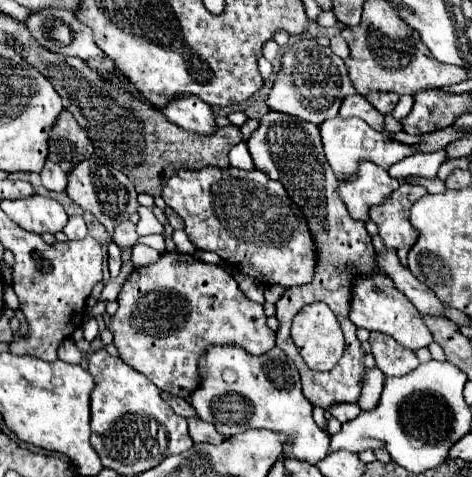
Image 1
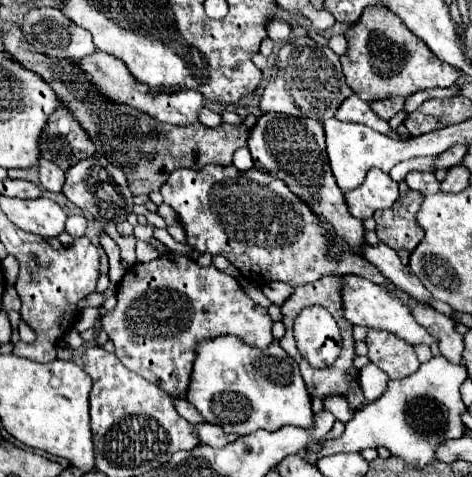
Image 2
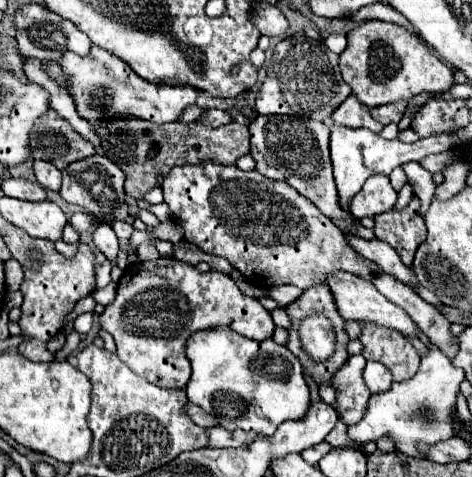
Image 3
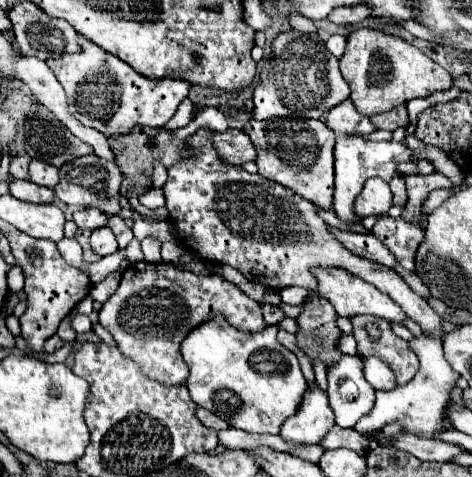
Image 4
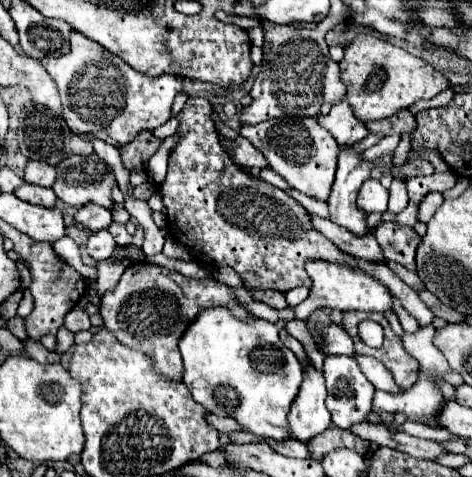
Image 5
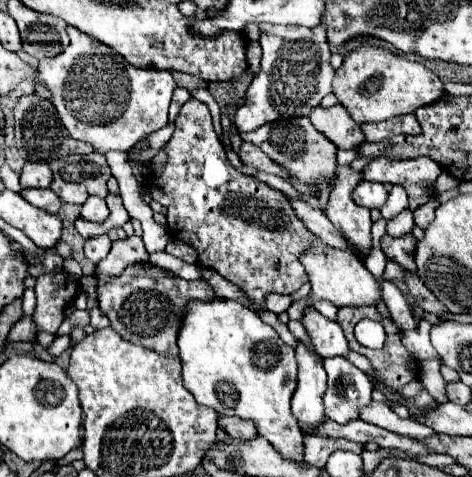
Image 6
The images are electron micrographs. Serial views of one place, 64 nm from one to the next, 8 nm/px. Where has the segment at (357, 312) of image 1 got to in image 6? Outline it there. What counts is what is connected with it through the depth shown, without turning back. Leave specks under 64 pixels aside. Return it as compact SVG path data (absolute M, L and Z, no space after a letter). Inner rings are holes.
M316 242L312 250L308 250L308 252L304 252L300 256L300 262L304 264L304 268L306 268L308 276L310 276L310 284L312 284L310 300L304 306L304 310L314 308L314 304L320 302L320 300L328 300L328 302L332 302L338 308L342 308L342 306L352 306L352 308L378 306L378 302L382 302L382 288L380 288L380 284L366 270L362 260L356 258L356 254L352 254L352 252L334 250L334 248L326 246L324 242Z

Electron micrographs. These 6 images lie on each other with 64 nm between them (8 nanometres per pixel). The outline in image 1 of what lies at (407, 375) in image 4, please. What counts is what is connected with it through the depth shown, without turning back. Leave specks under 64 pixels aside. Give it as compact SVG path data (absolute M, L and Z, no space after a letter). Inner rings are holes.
M370 332L370 344L372 344L372 354L376 358L376 366L386 376L404 376L420 364L414 352L402 348L394 338L386 334Z

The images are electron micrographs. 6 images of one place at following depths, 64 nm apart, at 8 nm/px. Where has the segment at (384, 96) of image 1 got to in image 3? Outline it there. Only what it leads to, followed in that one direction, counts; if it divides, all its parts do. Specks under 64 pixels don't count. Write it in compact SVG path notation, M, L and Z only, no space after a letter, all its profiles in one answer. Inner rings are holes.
M402 100L402 102L396 102L396 104L384 104L380 108L372 108L370 114L372 114L372 118L376 118L378 122L382 122L386 126L390 122L400 122L404 108L406 108L406 102Z

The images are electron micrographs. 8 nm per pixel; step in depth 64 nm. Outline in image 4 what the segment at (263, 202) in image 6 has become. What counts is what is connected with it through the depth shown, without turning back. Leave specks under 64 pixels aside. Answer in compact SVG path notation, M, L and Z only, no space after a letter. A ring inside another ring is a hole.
M200 128L190 136L196 154L168 168L168 180L162 188L170 212L170 224L176 228L178 242L184 248L196 250L204 260L228 264L240 270L250 282L274 290L302 286L308 292L314 292L318 280L312 276L312 268L344 268L388 294L408 318L420 324L424 334L436 338L446 334L442 328L444 320L424 298L412 292L394 270L348 252L348 248L332 236L314 204L290 188L266 180L260 174L248 174L240 166L224 164L212 148L208 132L210 130Z

